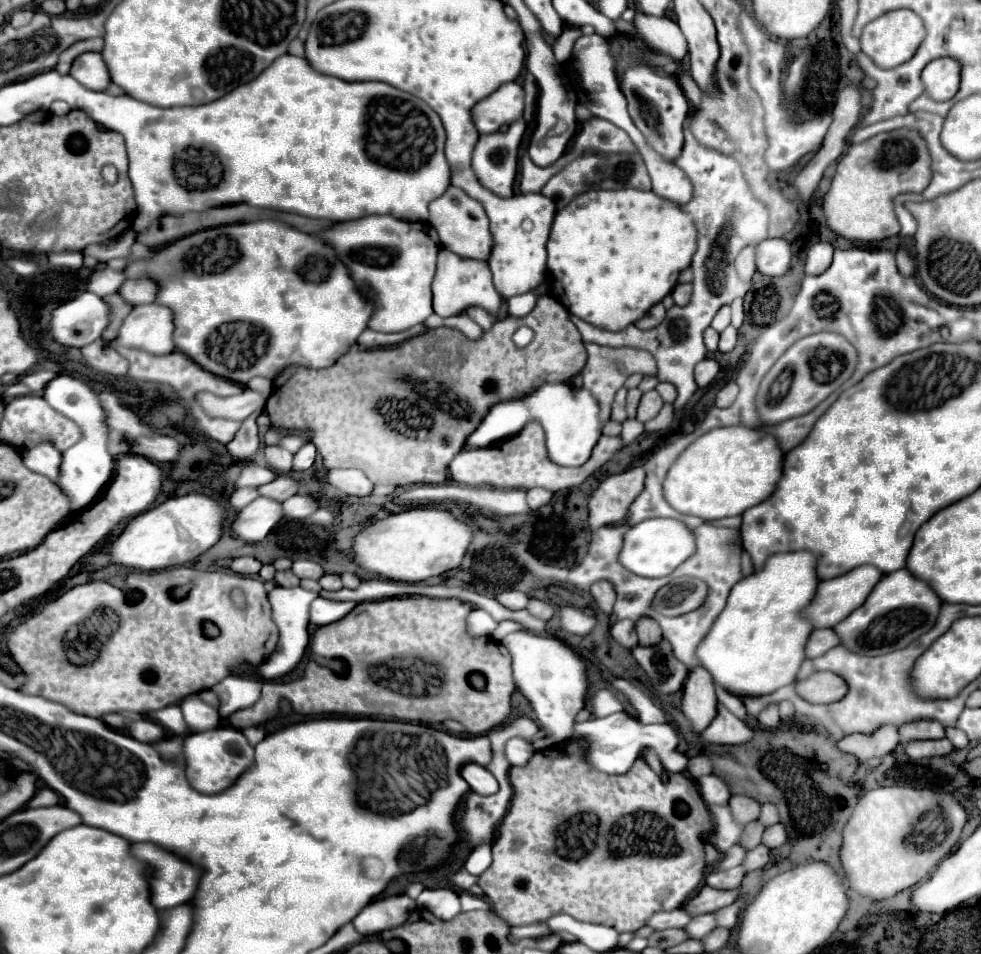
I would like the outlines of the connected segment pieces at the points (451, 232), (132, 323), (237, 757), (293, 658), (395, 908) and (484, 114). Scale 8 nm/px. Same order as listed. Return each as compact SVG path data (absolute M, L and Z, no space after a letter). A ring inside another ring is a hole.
M450 185L448 191L444 191L444 195L440 195L440 197L436 197L428 209L430 209L428 223L438 231L442 247L446 247L452 253L458 253L462 257L470 257L470 259L486 261L490 257L492 235L488 231L488 217L484 213L484 207L480 201L468 197L464 191Z
M156 303L140 305L134 307L120 325L116 343L120 347L126 345L134 347L134 343L146 343L152 345L152 349L146 347L140 351L150 351L154 355L168 355L174 351L172 331L174 331L174 323L172 323L172 311L168 307ZM124 339L132 339L132 341L124 341Z
M218 727L212 731L190 733L188 737L184 737L182 755L186 759L186 779L200 793L224 791L246 767L254 763L254 747L250 747L242 731L234 727Z
M274 587L268 593L270 605L272 605L272 619L280 629L280 641L276 645L276 651L262 663L262 677L264 679L278 679L286 673L290 673L300 659L304 657L306 645L308 645L308 605L316 599L318 595L312 591L306 591L302 587Z
M406 893L382 897L372 903L368 903L356 917L354 927L362 935L374 935L382 933L386 929L392 929L407 921L410 911L416 909L416 901L410 899Z
M518 83L500 85L494 95L488 95L476 107L472 107L474 125L480 133L494 133L504 123L512 123L522 115L524 91Z

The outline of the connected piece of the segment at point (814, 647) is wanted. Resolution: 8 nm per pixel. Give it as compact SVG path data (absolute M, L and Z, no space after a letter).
M814 629L812 635L808 637L808 643L804 645L806 659L816 659L836 645L838 645L838 637L832 629Z

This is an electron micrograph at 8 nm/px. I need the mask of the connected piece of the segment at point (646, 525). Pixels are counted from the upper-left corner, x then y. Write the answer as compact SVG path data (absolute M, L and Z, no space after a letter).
M648 519L632 525L624 535L620 565L640 577L666 577L694 553L692 531L676 519Z

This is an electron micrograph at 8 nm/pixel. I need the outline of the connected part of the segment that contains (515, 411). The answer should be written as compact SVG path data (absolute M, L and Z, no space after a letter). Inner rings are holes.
M546 383L536 389L532 395L510 401L504 405L496 405L488 417L484 417L482 425L468 437L470 447L488 447L488 423L504 421L504 417L520 417L520 423L538 421L546 433L546 451L548 457L556 465L564 467L580 467L588 461L592 447L600 437L600 421L598 421L598 403L586 389L574 389L570 383ZM520 407L520 409L518 409Z

